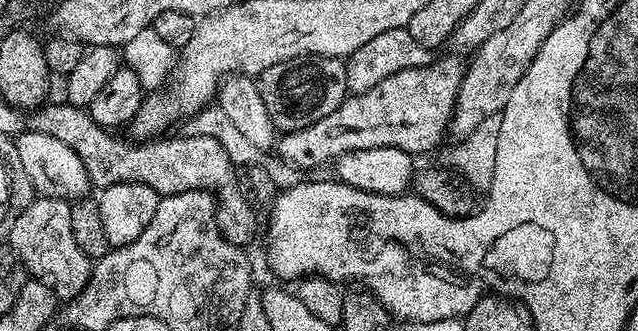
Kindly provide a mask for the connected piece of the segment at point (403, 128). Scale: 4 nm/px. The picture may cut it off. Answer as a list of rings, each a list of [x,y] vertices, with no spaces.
[[[443,56],[430,64],[405,68],[381,78],[377,86],[348,95],[329,114],[282,133],[277,140],[279,156],[295,168],[330,165],[342,152],[377,146],[400,148],[412,154],[427,152],[443,140],[457,90],[463,81],[464,65],[455,56]]]

